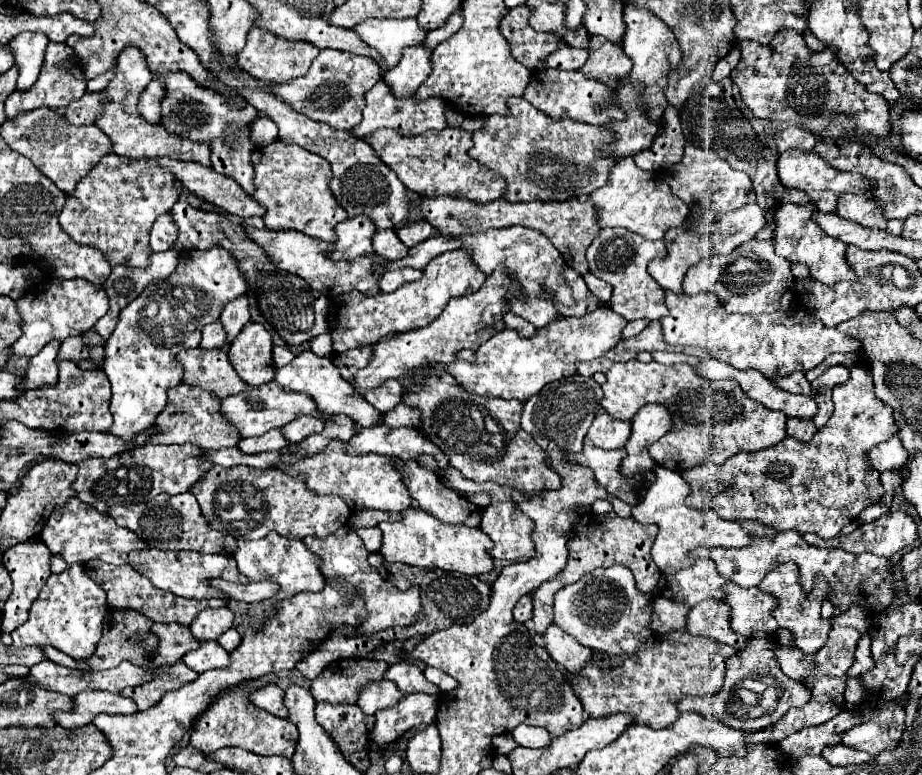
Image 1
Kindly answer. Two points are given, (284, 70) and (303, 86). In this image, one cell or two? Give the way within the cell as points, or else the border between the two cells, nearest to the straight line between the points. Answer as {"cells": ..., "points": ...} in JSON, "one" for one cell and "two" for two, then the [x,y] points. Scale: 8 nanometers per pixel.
{"cells":"two","points":[[240,71],[250,73],[253,77],[263,81],[286,83],[307,74],[320,50]]}

